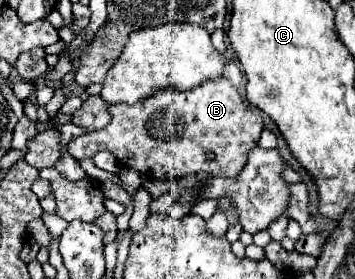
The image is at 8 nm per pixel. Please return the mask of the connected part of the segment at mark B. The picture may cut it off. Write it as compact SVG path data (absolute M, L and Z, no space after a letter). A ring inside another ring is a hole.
M225 77L207 81L189 93L165 89L137 105L111 105L109 111L111 123L71 141L67 145L69 155L91 159L97 151L109 151L121 165L139 171L147 179L179 179L199 171L211 175L229 173L233 177L245 165L247 151L263 131L259 111L253 111ZM225 161L229 161L229 167Z

